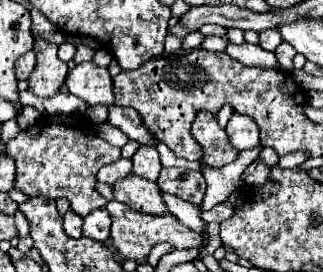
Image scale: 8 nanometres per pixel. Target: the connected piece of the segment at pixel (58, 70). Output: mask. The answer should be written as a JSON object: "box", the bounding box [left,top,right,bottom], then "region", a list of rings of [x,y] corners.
{"box":[27,38,67,98],"region":[[[35,38],[33,50],[37,54],[37,66],[27,80],[29,92],[39,98],[51,98],[51,96],[59,94],[61,86],[65,84],[67,64],[63,60],[59,60],[57,46],[51,42]]]}

